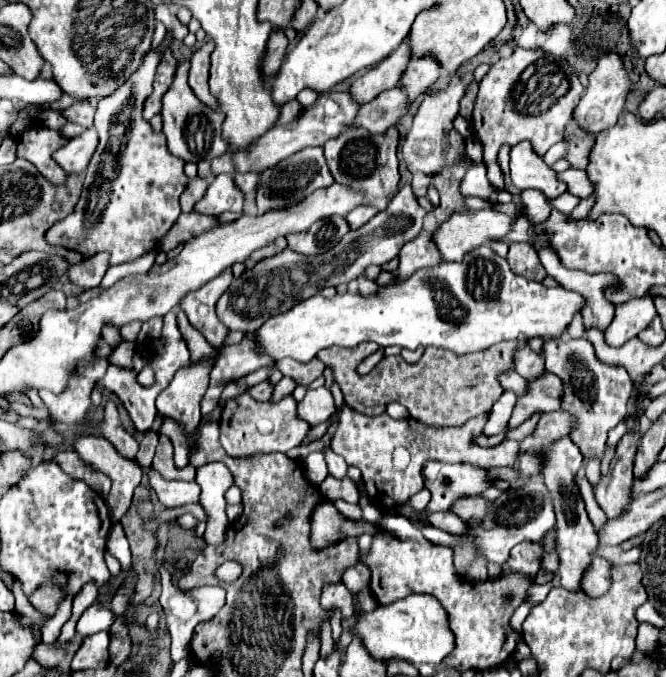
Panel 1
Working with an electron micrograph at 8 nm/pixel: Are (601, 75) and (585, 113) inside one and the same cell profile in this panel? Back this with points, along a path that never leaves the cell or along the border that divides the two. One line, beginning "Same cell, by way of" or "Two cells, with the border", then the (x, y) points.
Same cell, by way of (592, 94)

